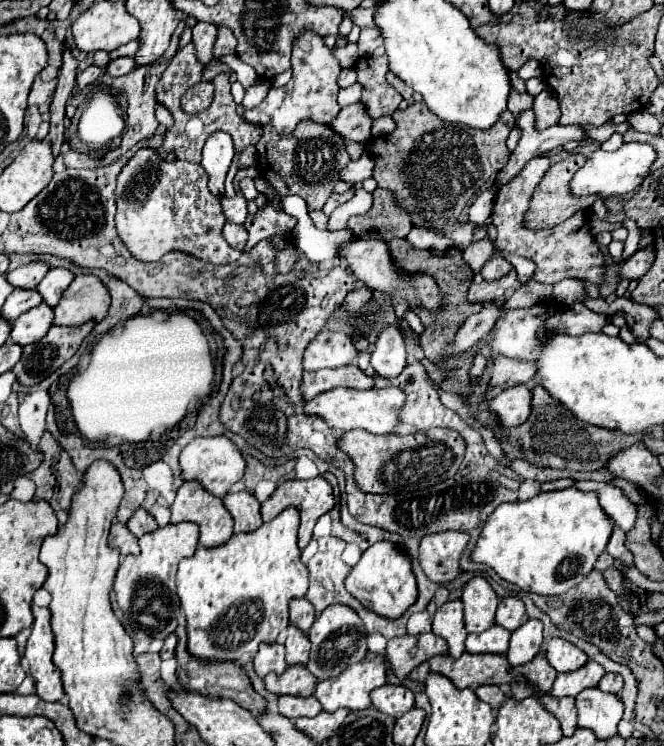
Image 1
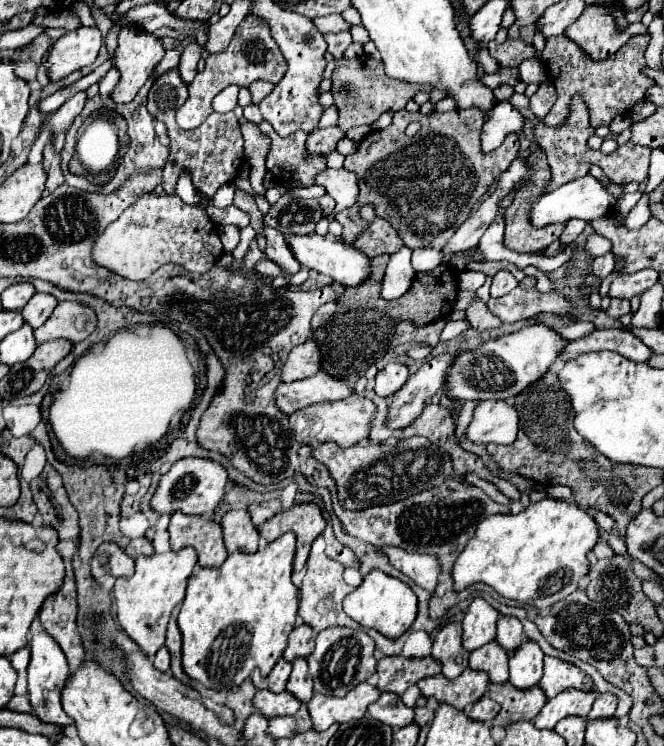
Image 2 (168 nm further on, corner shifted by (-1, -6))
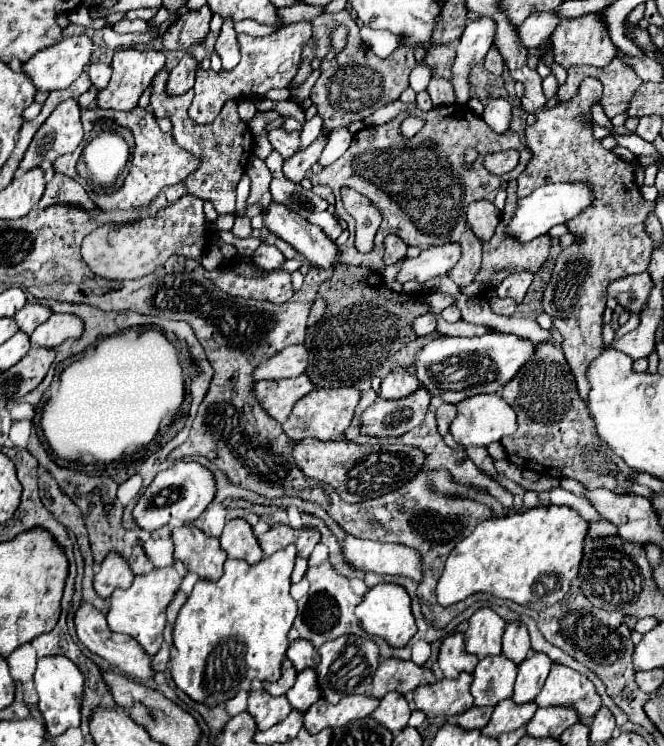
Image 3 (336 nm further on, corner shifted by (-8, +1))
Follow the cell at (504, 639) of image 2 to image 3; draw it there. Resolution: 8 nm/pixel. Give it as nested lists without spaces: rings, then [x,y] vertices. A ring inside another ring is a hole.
[[[521,622],[507,624],[503,634],[503,656],[509,656],[511,662],[521,664],[521,660],[529,656],[529,650],[531,650],[531,644],[529,644],[529,634],[525,624]]]

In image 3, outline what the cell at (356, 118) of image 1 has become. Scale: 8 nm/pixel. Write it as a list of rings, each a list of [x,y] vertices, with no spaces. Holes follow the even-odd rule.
[[[317,138],[307,150],[297,152],[297,154],[291,156],[289,160],[285,160],[285,164],[283,164],[283,174],[287,176],[287,180],[299,184],[299,182],[305,178],[305,174],[311,170],[311,166],[319,160],[323,146],[325,146],[325,138]]]

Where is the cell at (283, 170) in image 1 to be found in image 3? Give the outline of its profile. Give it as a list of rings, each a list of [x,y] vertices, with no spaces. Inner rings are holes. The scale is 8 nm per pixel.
[[[273,128],[269,130],[269,142],[287,160],[299,148],[299,132],[287,132],[283,128]]]

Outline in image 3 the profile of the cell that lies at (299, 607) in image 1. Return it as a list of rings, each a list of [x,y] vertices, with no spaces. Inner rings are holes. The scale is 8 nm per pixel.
[[[297,640],[295,644],[291,644],[287,650],[287,658],[291,660],[291,664],[297,672],[317,666],[317,650],[307,640]]]

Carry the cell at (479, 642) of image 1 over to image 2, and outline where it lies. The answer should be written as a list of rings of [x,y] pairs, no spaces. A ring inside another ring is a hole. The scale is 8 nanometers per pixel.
[[[492,641],[476,651],[470,651],[470,667],[486,671],[490,683],[504,683],[508,679],[508,653],[500,643]]]

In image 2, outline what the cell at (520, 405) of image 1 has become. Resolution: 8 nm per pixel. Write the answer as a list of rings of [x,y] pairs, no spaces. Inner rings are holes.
[[[480,401],[466,435],[474,443],[510,445],[518,435],[518,411],[506,401]]]

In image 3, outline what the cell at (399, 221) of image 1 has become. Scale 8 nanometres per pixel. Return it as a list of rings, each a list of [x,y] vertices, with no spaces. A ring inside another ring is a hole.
[[[395,234],[387,236],[385,238],[385,264],[389,266],[389,264],[395,264],[395,262],[403,260],[405,250],[407,250],[407,244],[399,236],[395,236]]]

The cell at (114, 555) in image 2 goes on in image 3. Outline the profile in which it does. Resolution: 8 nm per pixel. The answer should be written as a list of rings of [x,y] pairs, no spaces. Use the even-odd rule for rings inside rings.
[[[109,554],[105,558],[105,562],[101,564],[99,572],[95,574],[93,588],[95,588],[97,596],[105,600],[111,596],[111,592],[115,588],[127,590],[131,586],[131,582],[133,582],[133,574],[131,574],[127,560],[119,554]]]

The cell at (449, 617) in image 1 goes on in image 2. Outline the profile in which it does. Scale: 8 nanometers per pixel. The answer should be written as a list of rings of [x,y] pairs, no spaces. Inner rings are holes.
[[[446,623],[434,637],[432,657],[442,661],[442,675],[448,679],[458,677],[468,667],[468,651],[462,645],[462,625]]]

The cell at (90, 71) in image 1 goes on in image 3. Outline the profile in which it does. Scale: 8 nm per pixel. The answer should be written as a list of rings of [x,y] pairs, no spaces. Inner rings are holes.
[[[75,100],[61,102],[43,126],[33,136],[19,170],[27,172],[31,168],[43,168],[55,162],[63,154],[71,154],[83,140],[83,128],[79,120],[79,106]]]

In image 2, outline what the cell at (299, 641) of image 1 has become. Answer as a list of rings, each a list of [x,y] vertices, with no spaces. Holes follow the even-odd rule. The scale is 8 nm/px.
[[[294,659],[292,661],[292,673],[286,683],[286,689],[294,693],[302,703],[308,703],[312,697],[312,677],[308,675],[306,659]]]

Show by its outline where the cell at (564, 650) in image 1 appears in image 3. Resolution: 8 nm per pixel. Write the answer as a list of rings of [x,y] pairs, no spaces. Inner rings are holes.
[[[553,664],[543,690],[535,698],[535,704],[539,708],[547,706],[575,708],[575,712],[579,714],[579,722],[591,726],[595,712],[599,712],[601,708],[601,698],[595,692],[595,686],[583,674],[561,664]]]

